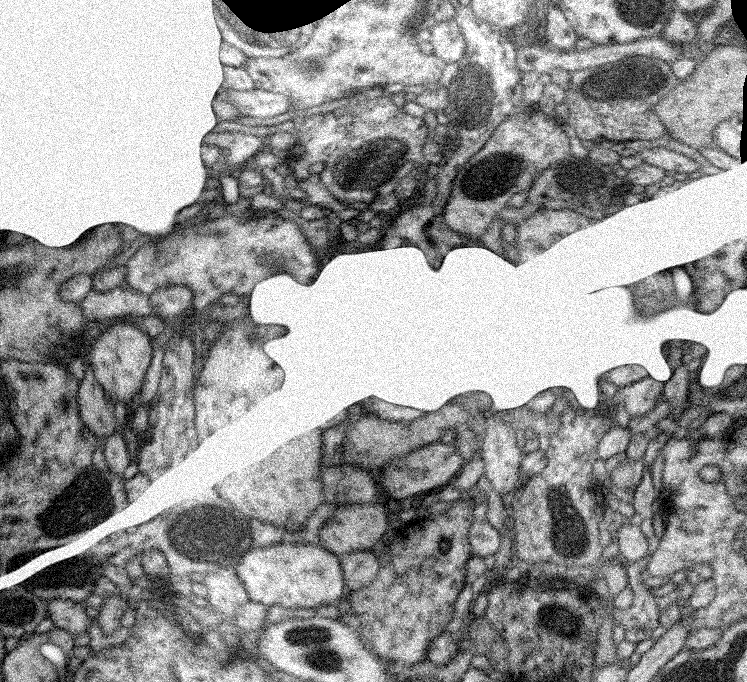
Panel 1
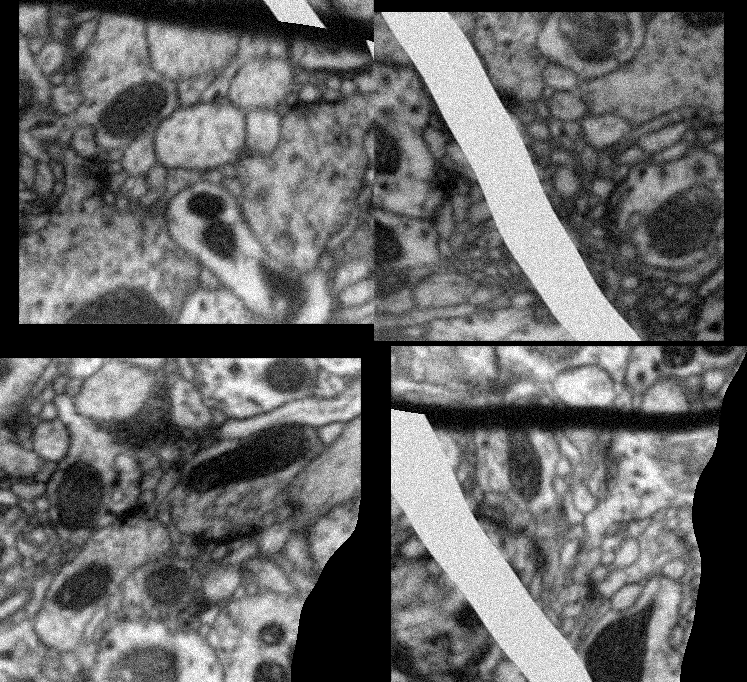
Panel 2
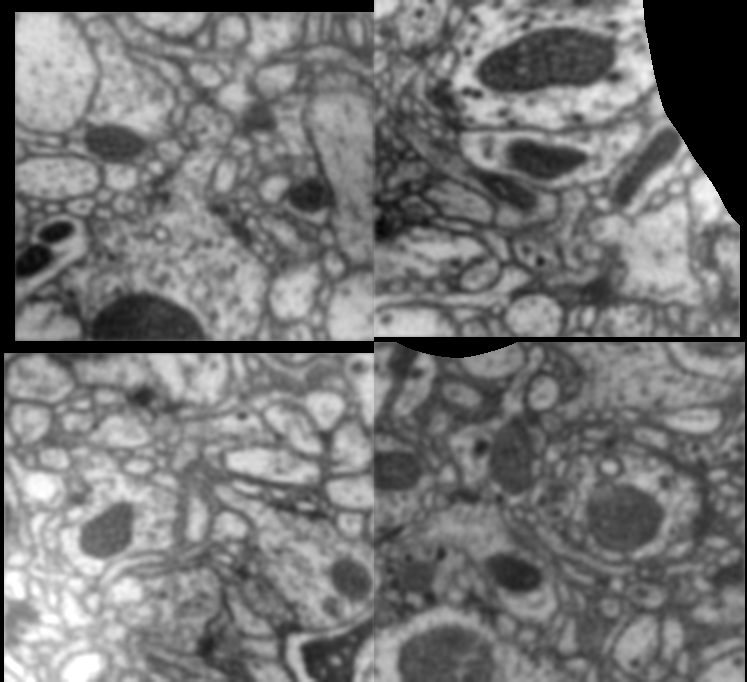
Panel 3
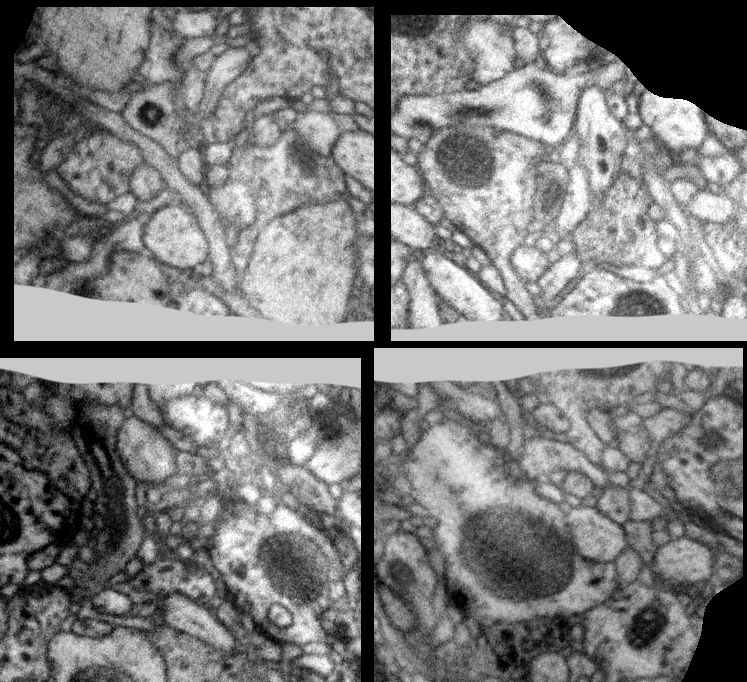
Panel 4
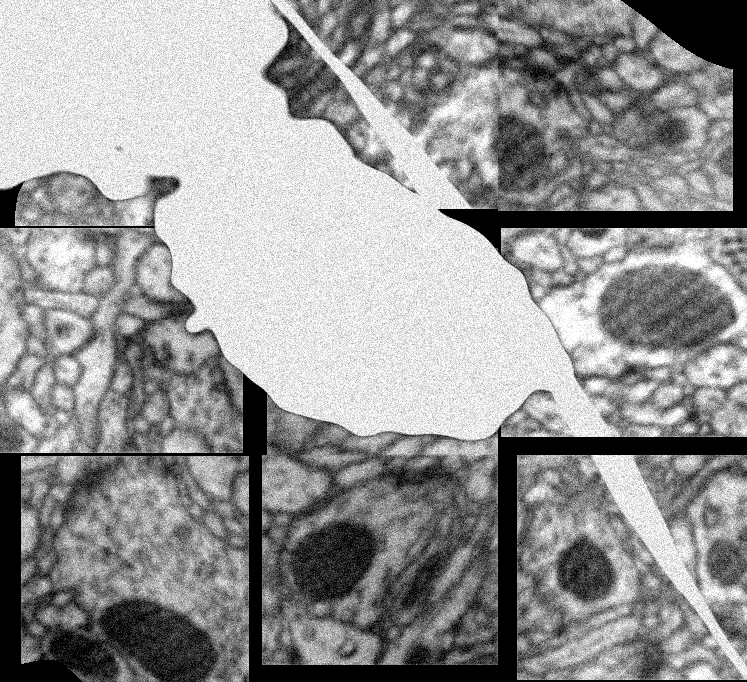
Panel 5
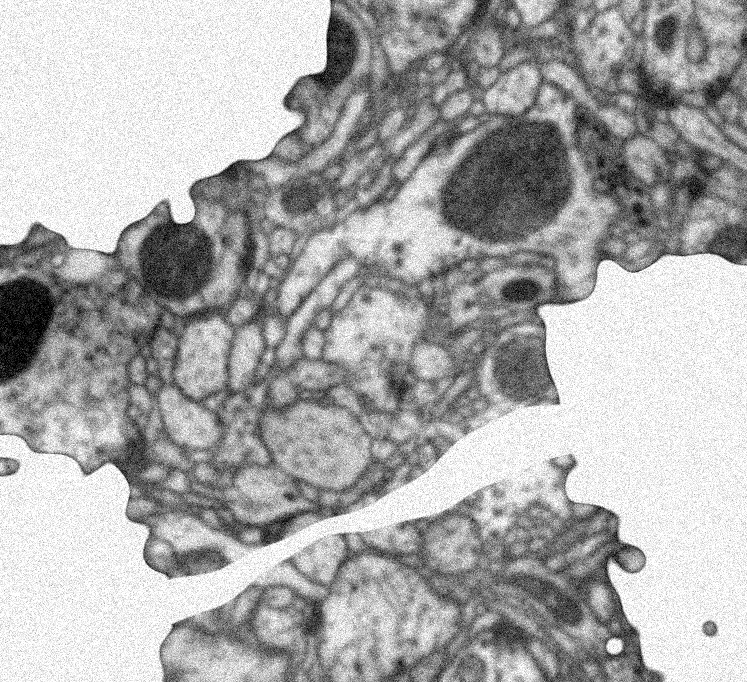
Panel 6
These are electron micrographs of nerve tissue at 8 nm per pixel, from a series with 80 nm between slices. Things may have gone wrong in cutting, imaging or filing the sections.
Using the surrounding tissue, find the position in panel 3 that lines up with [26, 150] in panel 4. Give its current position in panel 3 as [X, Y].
[688, 310]

